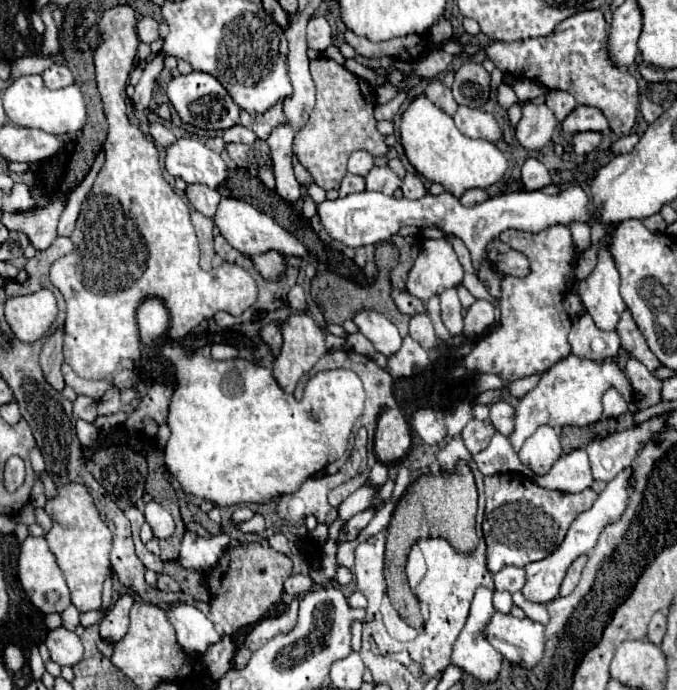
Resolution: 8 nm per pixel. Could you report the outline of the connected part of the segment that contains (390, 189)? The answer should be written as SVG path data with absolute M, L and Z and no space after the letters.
M385 165L385 167L373 167L365 177L365 183L367 191L381 191L385 195L393 195L395 189L401 185L401 179Z

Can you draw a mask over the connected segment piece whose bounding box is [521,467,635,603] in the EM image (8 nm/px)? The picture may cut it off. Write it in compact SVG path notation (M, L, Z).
M633 467L623 469L623 471L621 471L615 479L611 479L611 481L607 483L607 487L597 495L597 499L595 499L595 503L591 505L591 509L587 509L587 511L583 511L583 513L577 515L577 519L575 519L573 525L569 527L563 543L561 543L551 555L547 555L547 557L541 559L541 561L533 561L533 563L525 565L527 583L525 583L525 587L521 589L523 595L525 595L525 599L529 599L529 601L533 601L533 603L549 603L551 599L555 599L555 597L559 595L559 585L561 585L561 581L563 581L569 565L571 565L579 555L591 553L593 547L597 545L597 539L599 539L601 531L603 531L607 525L615 523L615 521L623 515L623 511L627 509L629 497L631 497L633 479L635 479L635 477L633 477Z

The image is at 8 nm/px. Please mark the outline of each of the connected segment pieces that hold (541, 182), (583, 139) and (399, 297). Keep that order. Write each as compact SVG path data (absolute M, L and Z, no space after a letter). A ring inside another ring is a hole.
M529 157L525 161L525 165L521 169L521 181L529 191L537 191L537 189L551 185L551 177L549 177L547 167L535 157Z
M583 131L573 135L573 151L577 155L587 155L593 153L601 143L601 133L597 131Z
M393 289L391 291L397 307L401 313L407 313L407 315L417 315L417 313L423 313L425 311L425 303L417 297L413 297L411 293L403 293L399 289Z

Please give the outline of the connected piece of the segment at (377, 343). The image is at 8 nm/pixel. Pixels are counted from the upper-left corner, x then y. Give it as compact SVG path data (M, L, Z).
M361 311L353 321L357 323L359 331L373 343L377 353L391 357L401 347L401 335L385 315L377 311Z

